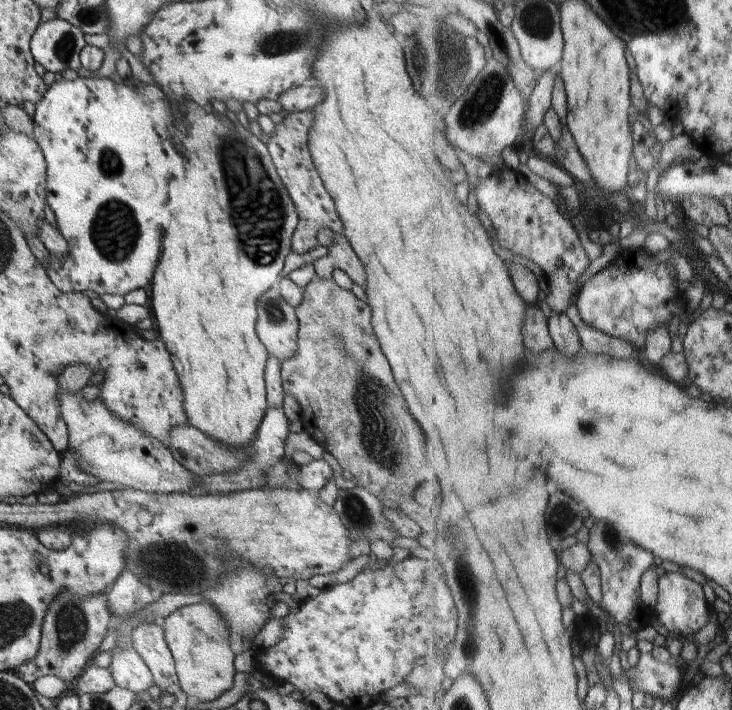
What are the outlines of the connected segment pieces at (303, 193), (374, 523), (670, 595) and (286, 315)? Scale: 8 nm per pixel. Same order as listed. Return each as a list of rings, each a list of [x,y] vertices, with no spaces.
[[[312,109],[292,111],[283,122],[275,126],[275,132],[267,144],[278,177],[286,188],[297,213],[298,223],[291,237],[291,252],[296,254],[308,253],[318,246],[317,234],[322,228],[329,228],[336,235],[344,233],[342,220],[332,198],[324,189],[309,150],[309,131],[314,120]]]
[[[364,486],[339,490],[333,508],[349,531],[351,542],[366,538],[370,544],[384,540],[391,545],[392,539],[399,537],[385,518],[387,510],[377,495]]]
[[[668,572],[661,578],[661,600],[656,607],[656,613],[671,634],[696,634],[706,628],[712,620],[712,608],[708,602],[708,594],[704,584],[688,578],[682,572]]]
[[[280,286],[266,290],[258,298],[258,338],[269,356],[284,362],[296,355],[299,321],[295,309],[281,298]]]

